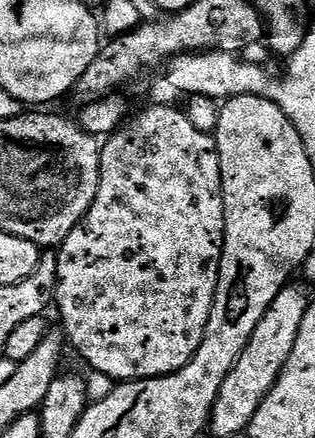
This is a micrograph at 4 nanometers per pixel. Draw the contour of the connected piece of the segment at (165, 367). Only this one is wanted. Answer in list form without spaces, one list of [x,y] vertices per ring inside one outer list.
[[[152,104],[151,109],[139,113],[135,118],[124,120],[123,124],[102,142],[101,171],[97,195],[93,207],[83,217],[81,224],[58,246],[57,279],[54,304],[59,305],[59,317],[63,320],[62,332],[66,340],[91,364],[96,373],[109,375],[116,383],[125,381],[145,381],[149,377],[164,377],[181,371],[193,359],[205,339],[209,327],[209,315],[217,295],[219,268],[225,239],[225,207],[223,206],[223,184],[221,183],[221,163],[215,149],[215,138],[210,132],[198,129],[174,104]]]

